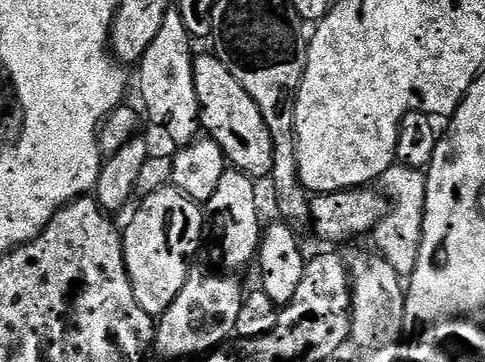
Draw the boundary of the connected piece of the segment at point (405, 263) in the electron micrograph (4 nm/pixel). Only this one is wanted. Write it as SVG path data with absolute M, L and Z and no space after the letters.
M396 163L383 172L379 187L384 196L391 199L391 204L386 216L372 230L371 239L374 239L376 245L374 248L379 255L390 263L400 277L407 279L416 269L423 238L425 195L427 194L426 174L420 169Z

